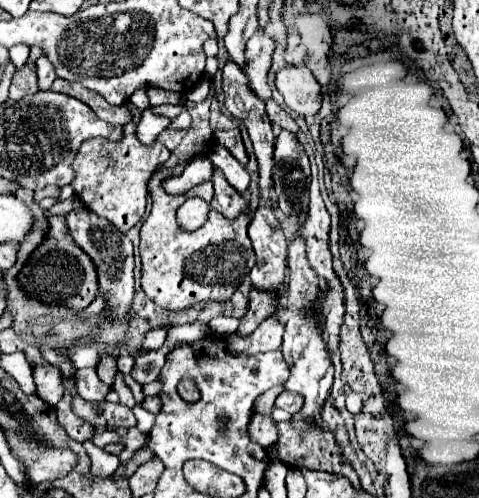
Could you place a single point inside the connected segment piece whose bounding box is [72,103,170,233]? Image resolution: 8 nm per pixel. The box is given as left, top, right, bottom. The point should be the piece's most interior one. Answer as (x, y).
(111, 179)

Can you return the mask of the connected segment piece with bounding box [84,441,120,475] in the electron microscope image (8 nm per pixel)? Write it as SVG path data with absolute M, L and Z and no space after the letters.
M86 441L84 447L86 447L88 455L92 457L92 473L108 473L110 475L118 469L120 461L116 455L110 455L104 449L98 449L92 441Z

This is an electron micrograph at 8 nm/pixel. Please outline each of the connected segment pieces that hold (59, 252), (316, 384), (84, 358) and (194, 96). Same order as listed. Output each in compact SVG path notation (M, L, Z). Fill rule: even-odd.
M52 215L50 217L50 233L48 239L32 253L30 261L20 273L20 285L30 297L36 297L44 303L60 303L66 307L72 307L76 311L86 309L96 293L100 291L98 287L98 275L96 275L96 265L92 259L74 243L68 227L66 227L66 217L64 215Z
M318 305L312 311L306 311L302 315L292 315L290 321L286 323L284 343L282 343L284 359L290 365L290 379L284 383L284 387L286 387L286 391L300 393L306 399L302 411L292 415L292 427L296 427L298 431L304 431L310 427L306 423L306 417L314 417L316 413L322 411L322 405L326 401L326 395L330 393L332 377L334 377L334 365L330 359L330 349L322 339L322 325L320 325L320 315L314 313L316 309L318 309ZM300 357L310 357L310 359L300 359Z
M70 347L66 351L66 355L70 357L70 361L74 363L74 367L88 367L88 365L98 365L98 351L92 347Z
M202 79L194 89L190 89L186 93L186 99L194 101L194 103L200 103L200 101L204 101L208 97L208 93L210 93L210 79Z

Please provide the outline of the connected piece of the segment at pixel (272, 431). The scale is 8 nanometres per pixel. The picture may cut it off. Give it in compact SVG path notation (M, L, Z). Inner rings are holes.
M256 413L252 423L250 423L250 433L252 433L252 439L260 445L272 445L276 439L278 439L278 427L272 419L272 413Z

